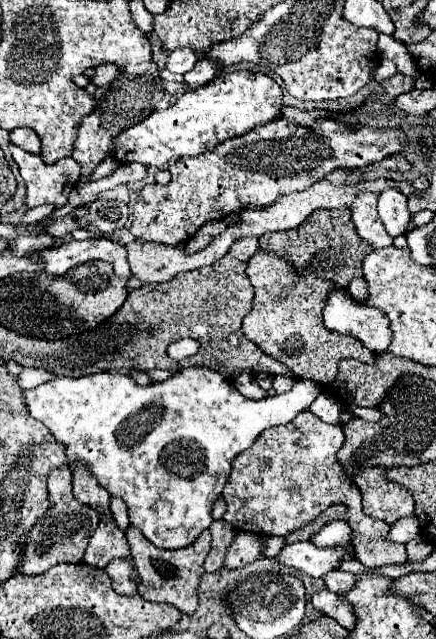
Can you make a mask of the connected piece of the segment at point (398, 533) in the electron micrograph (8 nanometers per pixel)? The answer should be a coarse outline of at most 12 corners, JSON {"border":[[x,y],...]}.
{"border":[[403,517],[389,525],[387,539],[407,545],[419,537],[419,519]]}

